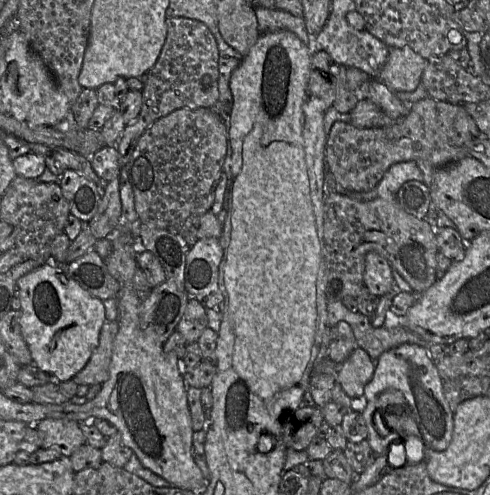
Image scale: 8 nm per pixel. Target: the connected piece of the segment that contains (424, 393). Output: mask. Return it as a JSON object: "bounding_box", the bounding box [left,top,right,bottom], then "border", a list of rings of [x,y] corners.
{"bounding_box":[362,343,454,458],"border":[[[404,343],[383,352],[376,360],[372,379],[364,388],[364,397],[365,408],[362,415],[368,429],[367,441],[375,455],[388,453],[388,458],[391,456],[389,453],[393,452],[398,445],[395,444],[394,437],[391,434],[397,433],[394,429],[394,420],[402,420],[403,424],[409,425],[408,415],[415,422],[426,447],[435,451],[443,451],[449,446],[454,429],[454,411],[445,398],[443,380],[425,347]]]}

